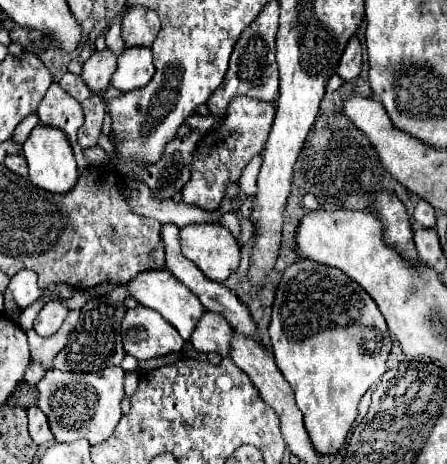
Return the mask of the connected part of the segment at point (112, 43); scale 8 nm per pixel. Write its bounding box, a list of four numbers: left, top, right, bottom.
[105,17,125,53]

